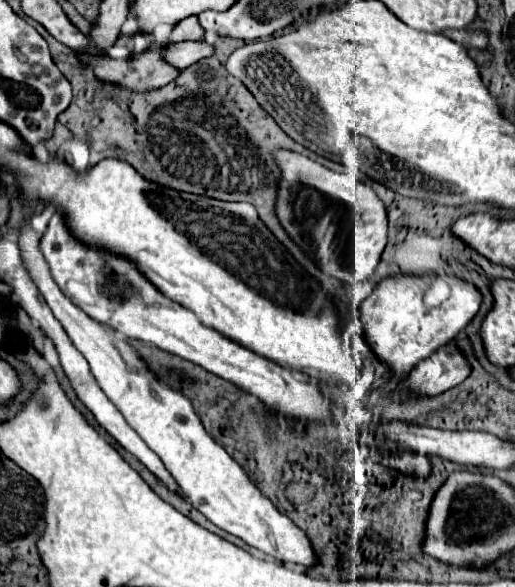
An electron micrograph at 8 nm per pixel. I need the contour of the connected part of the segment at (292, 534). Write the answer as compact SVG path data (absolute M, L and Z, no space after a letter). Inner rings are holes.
M25 221L21 225L17 243L21 247L23 261L31 273L31 279L37 283L41 295L51 307L53 315L61 321L73 345L87 359L91 373L103 393L111 399L111 403L115 403L115 407L119 407L127 423L139 433L149 449L159 455L167 471L171 471L173 479L179 483L185 499L211 523L231 535L241 537L261 553L271 555L283 563L301 563L305 567L313 565L317 559L305 533L289 517L279 513L273 503L249 481L247 473L231 459L231 455L205 433L199 417L191 407L191 401L179 391L161 383L151 371L147 371L145 363L139 359L131 345L113 337L61 293L57 283L51 279L49 267L39 251L39 239L41 233L33 231L29 221Z

